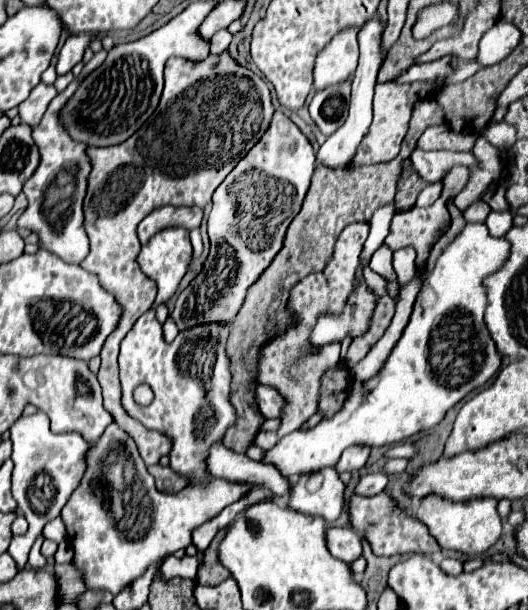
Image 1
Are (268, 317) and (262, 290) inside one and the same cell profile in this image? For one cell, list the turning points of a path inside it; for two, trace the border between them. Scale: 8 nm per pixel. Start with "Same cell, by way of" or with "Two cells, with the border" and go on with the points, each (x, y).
Same cell, by way of (265, 304)

